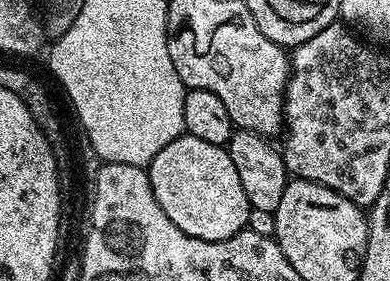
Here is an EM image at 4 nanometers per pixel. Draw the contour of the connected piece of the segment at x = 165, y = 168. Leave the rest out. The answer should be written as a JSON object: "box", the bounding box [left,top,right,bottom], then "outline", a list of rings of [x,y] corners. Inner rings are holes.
{"box":[148,134,251,240],"outline":[[[189,134],[177,136],[150,160],[148,171],[160,210],[184,234],[201,240],[227,240],[246,228],[251,210],[248,194],[244,194],[236,166],[223,145],[204,142]]]}

